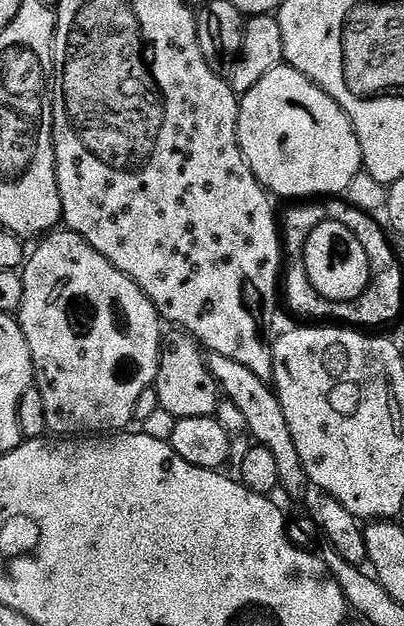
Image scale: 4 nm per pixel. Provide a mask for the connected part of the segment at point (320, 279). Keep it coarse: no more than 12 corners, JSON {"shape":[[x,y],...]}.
{"shape":[[331,219],[311,230],[314,289],[351,303],[369,284],[359,237]]}

